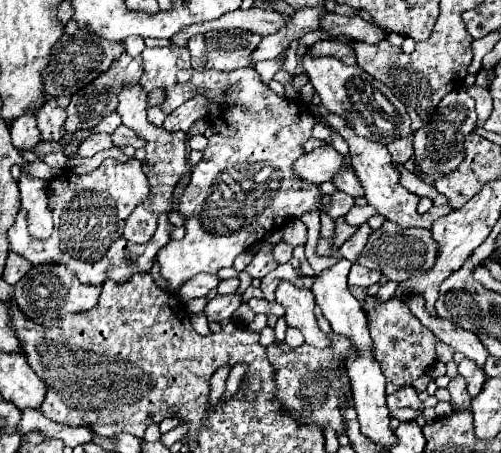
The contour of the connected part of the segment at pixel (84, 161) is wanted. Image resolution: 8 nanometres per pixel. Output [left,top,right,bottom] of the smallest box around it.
[66,147,129,175]

